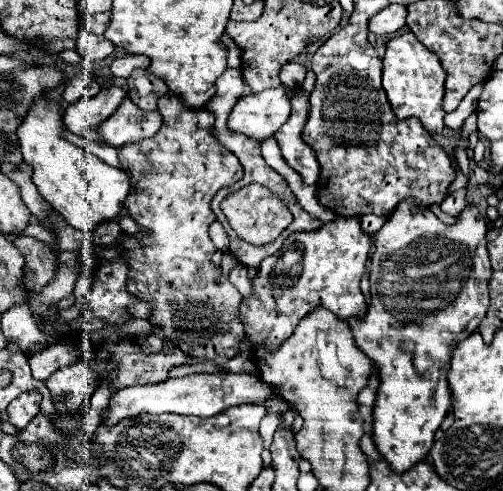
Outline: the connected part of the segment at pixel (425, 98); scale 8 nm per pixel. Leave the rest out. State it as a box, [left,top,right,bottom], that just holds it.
[382,32,446,132]

